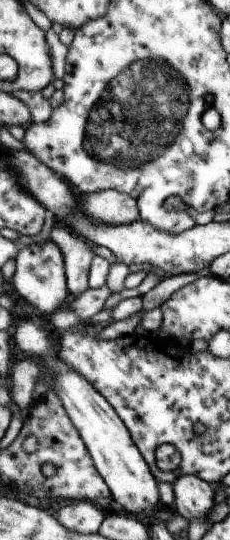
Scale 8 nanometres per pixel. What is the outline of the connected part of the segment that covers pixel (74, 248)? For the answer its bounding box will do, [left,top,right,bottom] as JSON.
[49,223,96,297]

